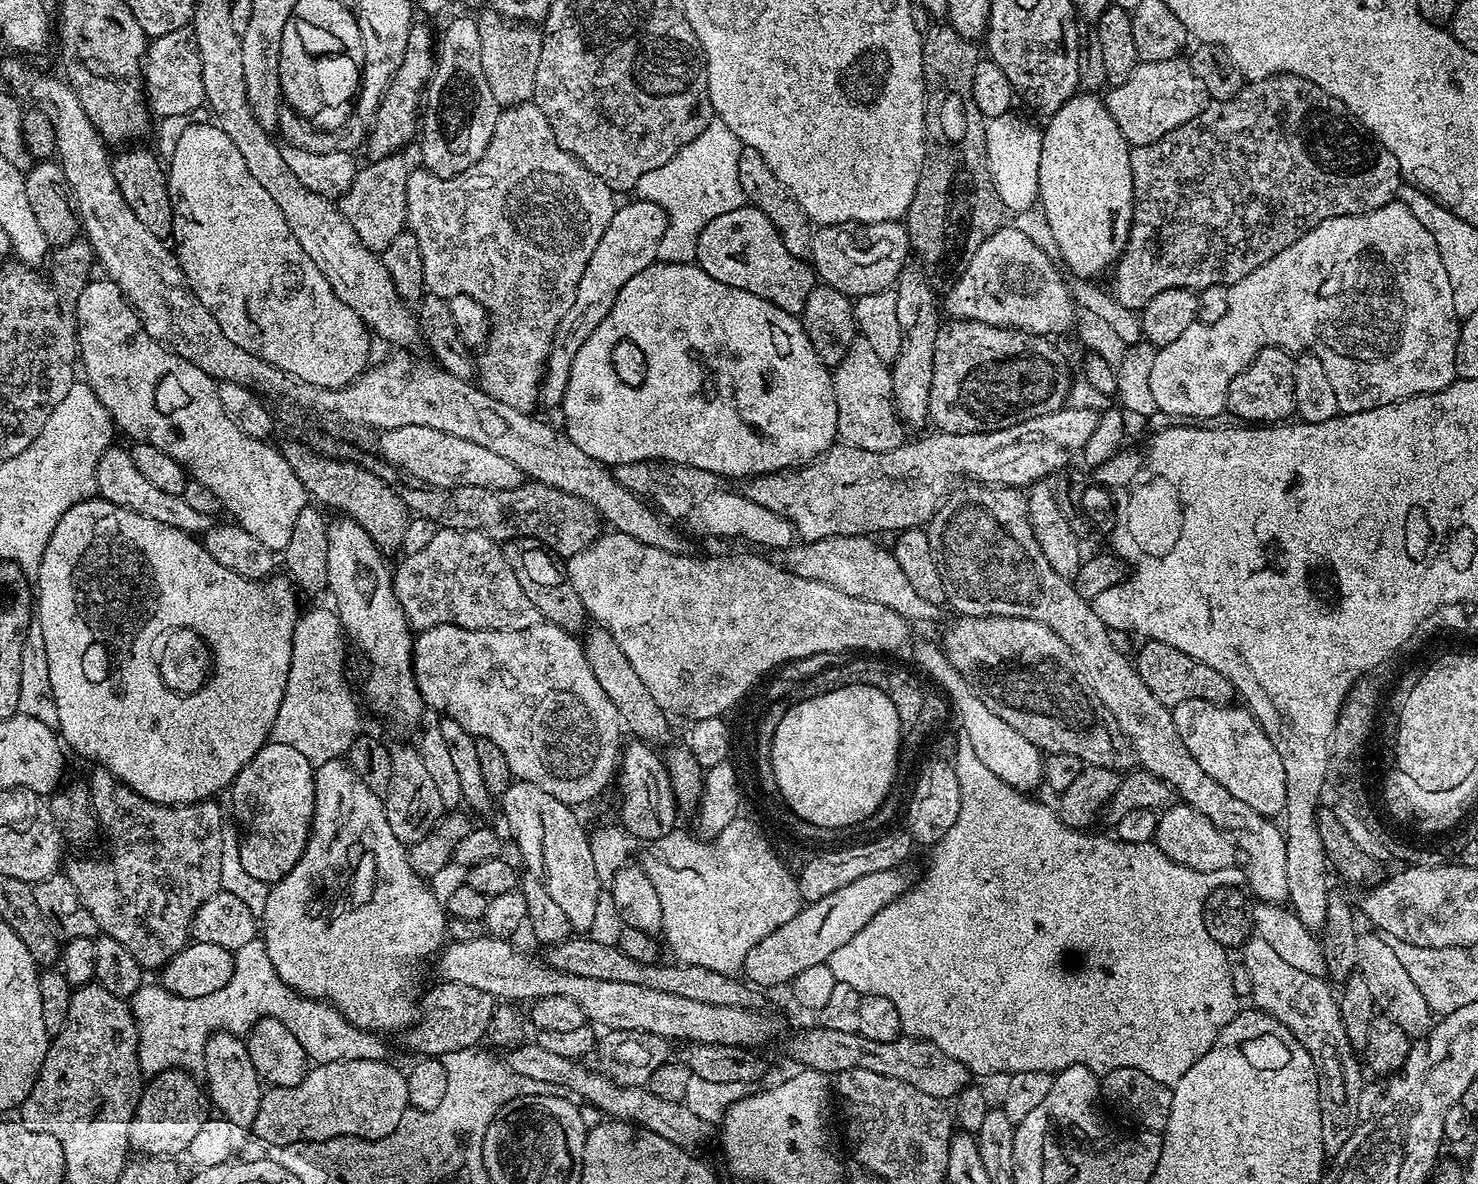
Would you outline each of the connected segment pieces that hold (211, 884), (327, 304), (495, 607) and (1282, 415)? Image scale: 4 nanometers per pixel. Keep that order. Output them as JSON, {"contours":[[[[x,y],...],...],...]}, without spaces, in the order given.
{"contours":[[[[99,766],[91,769],[92,777],[86,787],[96,812],[96,823],[102,826],[102,840],[109,844],[105,856],[80,856],[67,861],[66,875],[74,882],[82,906],[90,910],[100,932],[122,942],[140,963],[141,969],[163,969],[176,954],[190,943],[192,916],[213,894],[221,891],[222,826],[226,816],[215,799],[199,800],[193,804],[159,804],[142,798],[126,786],[110,770]]],[[[215,123],[192,124],[189,128],[181,130],[180,137],[177,138],[176,145],[172,148],[172,161],[167,161],[166,171],[172,213],[174,214],[171,234],[171,239],[176,240],[174,251],[180,259],[180,265],[190,290],[194,290],[198,302],[202,302],[202,306],[206,306],[206,310],[210,310],[210,314],[214,314],[214,322],[218,322],[218,326],[222,326],[222,334],[226,334],[226,338],[230,338],[230,342],[242,346],[242,350],[250,350],[250,354],[270,362],[278,370],[286,370],[298,378],[302,378],[302,382],[310,382],[319,388],[345,388],[346,385],[358,379],[361,372],[370,364],[368,359],[369,328],[360,321],[358,314],[354,314],[354,310],[350,310],[350,306],[346,306],[346,302],[342,302],[342,298],[338,298],[338,294],[334,294],[334,290],[330,286],[330,282],[326,282],[322,270],[318,270],[318,266],[314,266],[314,262],[310,262],[306,250],[302,250],[302,246],[298,246],[298,238],[294,238],[290,226],[286,226],[286,218],[282,218],[282,210],[278,210],[274,198],[270,198],[266,189],[250,175],[250,169],[246,166],[241,152],[238,151],[238,146],[234,146],[234,142],[230,142],[230,138]]],[[[440,528],[434,538],[430,538],[430,546],[422,546],[418,554],[407,554],[403,559],[400,565],[395,565],[392,581],[402,610],[413,629],[457,624],[470,630],[526,630],[541,623],[538,606],[534,606],[534,602],[526,598],[522,586],[518,586],[518,578],[514,578],[514,570],[510,570],[510,562],[506,562],[503,547],[486,534]]],[[[1283,348],[1262,349],[1254,362],[1230,382],[1226,408],[1240,419],[1237,421],[1251,422],[1256,426],[1271,426],[1287,421],[1296,411],[1293,353],[1286,352]]]]}

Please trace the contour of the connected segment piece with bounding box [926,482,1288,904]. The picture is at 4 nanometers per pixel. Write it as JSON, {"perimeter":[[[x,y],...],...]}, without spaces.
{"perimeter":[[[975,482],[967,485],[969,488],[957,487],[955,491],[947,497],[948,501],[941,503],[936,509],[936,513],[932,515],[931,520],[926,525],[926,531],[930,538],[930,550],[934,550],[934,558],[938,562],[938,570],[942,574],[942,582],[946,593],[947,603],[953,604],[957,608],[957,613],[960,616],[1017,616],[1018,618],[1026,618],[1034,622],[1042,622],[1050,630],[1054,630],[1054,634],[1058,634],[1058,638],[1062,638],[1062,642],[1066,642],[1066,646],[1070,646],[1070,650],[1074,654],[1074,658],[1080,663],[1080,671],[1083,672],[1085,678],[1090,682],[1090,686],[1094,686],[1094,694],[1098,694],[1098,698],[1102,698],[1102,702],[1106,706],[1106,710],[1110,710],[1110,714],[1114,714],[1114,718],[1118,722],[1120,729],[1124,731],[1125,737],[1132,743],[1132,750],[1135,759],[1138,761],[1139,767],[1143,771],[1154,774],[1154,778],[1160,778],[1162,782],[1170,785],[1173,793],[1183,803],[1188,804],[1194,810],[1198,810],[1198,814],[1202,814],[1206,818],[1210,818],[1210,822],[1214,822],[1214,826],[1218,826],[1218,830],[1229,833],[1232,841],[1236,843],[1239,855],[1248,859],[1248,872],[1246,868],[1246,880],[1248,876],[1247,891],[1251,893],[1257,901],[1266,904],[1284,904],[1288,899],[1288,887],[1286,886],[1286,837],[1282,831],[1281,825],[1273,822],[1269,817],[1258,814],[1258,810],[1254,810],[1254,806],[1246,806],[1246,802],[1242,802],[1242,798],[1234,798],[1234,794],[1230,794],[1230,790],[1226,790],[1226,786],[1218,786],[1218,782],[1214,782],[1214,778],[1210,778],[1206,774],[1206,770],[1202,770],[1202,766],[1198,766],[1198,762],[1190,754],[1190,750],[1186,750],[1186,746],[1182,742],[1182,738],[1178,734],[1178,730],[1174,726],[1174,718],[1172,717],[1172,709],[1166,707],[1162,702],[1158,702],[1158,698],[1154,698],[1154,694],[1150,694],[1150,690],[1146,686],[1146,682],[1142,682],[1142,678],[1136,672],[1136,665],[1131,659],[1128,660],[1122,653],[1116,649],[1116,644],[1113,633],[1102,622],[1102,618],[1098,618],[1098,614],[1094,611],[1089,601],[1084,600],[1076,593],[1076,585],[1071,580],[1064,580],[1054,570],[1054,566],[1046,558],[1046,554],[1042,554],[1042,546],[1038,546],[1038,542],[1034,538],[1034,530],[1028,521],[1028,497],[1019,488],[1002,488],[999,486],[985,486]]]}

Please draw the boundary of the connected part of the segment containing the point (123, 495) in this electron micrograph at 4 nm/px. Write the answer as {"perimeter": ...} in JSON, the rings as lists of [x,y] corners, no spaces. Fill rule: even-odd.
{"perimeter":[[[113,446],[102,454],[98,462],[98,474],[96,475],[96,491],[99,499],[114,502],[114,506],[122,506],[131,512],[142,514],[142,518],[154,518],[154,522],[166,522],[166,526],[174,526],[183,532],[203,534],[212,527],[213,517],[206,514],[197,514],[187,504],[186,498],[178,494],[165,494],[149,482],[134,466],[134,458],[127,447]]]}

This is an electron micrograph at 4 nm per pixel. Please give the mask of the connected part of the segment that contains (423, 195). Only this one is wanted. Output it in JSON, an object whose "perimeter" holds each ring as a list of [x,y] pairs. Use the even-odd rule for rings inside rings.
{"perimeter":[[[534,102],[516,104],[513,108],[501,111],[494,134],[490,138],[490,146],[486,146],[486,154],[474,166],[470,166],[462,174],[442,178],[435,176],[423,166],[413,167],[408,173],[406,186],[406,202],[408,206],[407,231],[413,232],[418,238],[418,248],[422,250],[422,274],[424,286],[429,293],[442,297],[466,294],[474,298],[488,312],[488,339],[484,341],[475,357],[475,379],[478,386],[490,398],[498,398],[498,402],[506,402],[506,406],[514,406],[514,410],[532,412],[540,399],[540,384],[544,381],[544,368],[548,364],[550,346],[554,342],[554,334],[566,318],[566,310],[574,306],[574,294],[578,294],[578,282],[582,282],[582,274],[586,274],[586,262],[590,262],[590,254],[594,254],[594,246],[606,234],[606,226],[610,226],[610,218],[617,210],[618,200],[611,188],[598,178],[578,158],[574,158],[554,138],[554,130],[550,130],[550,122],[546,122],[546,114],[538,110]]]}

